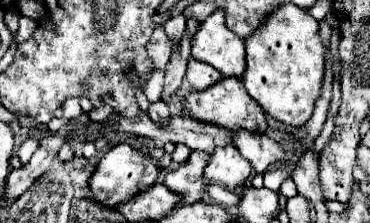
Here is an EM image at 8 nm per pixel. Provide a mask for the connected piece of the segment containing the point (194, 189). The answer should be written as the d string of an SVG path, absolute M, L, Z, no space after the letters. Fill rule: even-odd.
M192 151L188 163L180 165L178 169L170 171L164 177L164 185L180 197L180 205L192 205L196 201L202 201L206 195L204 189L204 167L208 163L208 153Z

